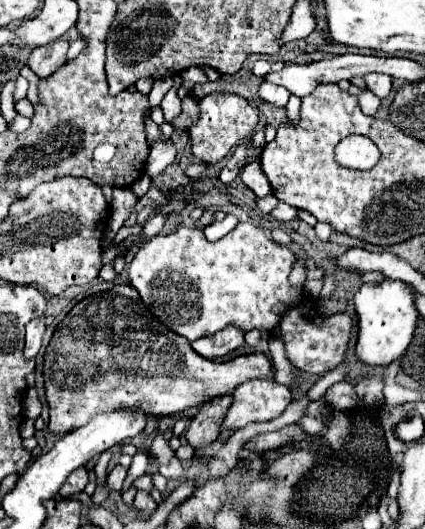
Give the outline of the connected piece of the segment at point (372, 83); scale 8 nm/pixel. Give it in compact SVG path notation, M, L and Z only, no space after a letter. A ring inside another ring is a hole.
M367 73L365 77L365 83L367 83L367 87L377 95L377 97L387 97L389 95L389 91L391 91L391 77L389 75L385 75L385 73Z

